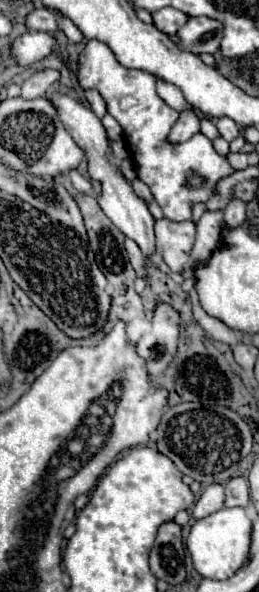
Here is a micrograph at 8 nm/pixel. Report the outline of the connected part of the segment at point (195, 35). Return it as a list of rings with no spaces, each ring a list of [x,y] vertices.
[[[198,16],[190,18],[184,28],[180,28],[180,48],[192,54],[214,54],[220,48],[220,40],[224,34],[224,24],[220,20],[208,18],[208,16]]]

